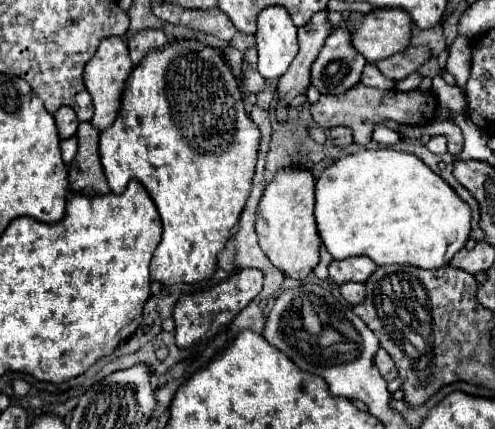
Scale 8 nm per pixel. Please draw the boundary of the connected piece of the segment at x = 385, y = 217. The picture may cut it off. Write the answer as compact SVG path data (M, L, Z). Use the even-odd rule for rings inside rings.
M362 150L336 160L316 182L320 238L336 260L368 256L378 266L410 264L438 270L466 246L472 208L414 154Z

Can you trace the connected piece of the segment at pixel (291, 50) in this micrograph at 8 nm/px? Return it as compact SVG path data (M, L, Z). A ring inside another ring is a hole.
M268 6L256 18L256 50L258 50L258 72L266 80L280 78L292 64L298 42L296 26L286 8Z

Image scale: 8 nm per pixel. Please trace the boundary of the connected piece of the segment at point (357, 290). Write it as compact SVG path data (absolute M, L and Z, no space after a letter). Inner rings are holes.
M344 282L340 284L340 294L342 298L346 298L350 304L358 304L364 296L364 284L356 284L356 282Z

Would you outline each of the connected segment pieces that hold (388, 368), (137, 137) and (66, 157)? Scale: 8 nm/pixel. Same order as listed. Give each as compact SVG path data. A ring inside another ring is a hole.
M380 348L380 350L376 352L374 362L376 362L376 366L378 366L378 370L380 370L380 374L382 374L382 378L384 378L386 382L390 382L390 380L396 378L396 366L394 366L392 358L386 354L386 350Z
M172 40L170 44L166 44L164 48L156 48L150 50L142 62L138 66L134 66L134 70L130 72L128 80L124 82L124 92L122 92L122 104L120 104L120 112L118 118L114 120L114 124L106 130L100 132L100 160L108 178L108 184L112 188L112 192L120 194L126 184L130 180L140 180L142 186L148 190L150 198L154 200L160 218L162 218L162 240L152 256L152 264L150 264L150 272L152 272L152 280L158 280L160 284L194 284L194 282L202 282L206 278L210 278L210 274L216 268L216 256L218 252L226 246L228 238L232 236L232 228L238 224L240 214L246 206L246 200L250 196L252 190L252 180L254 180L254 166L256 166L256 158L258 158L258 146L260 146L260 130L258 126L252 122L252 118L248 116L248 112L244 110L244 98L242 98L242 90L234 78L234 74L230 72L230 66L222 54L222 50L212 48L208 44L202 44L198 40Z
M74 136L68 138L68 140L60 140L60 150L62 150L62 160L68 166L72 162L72 158L74 158L76 150L78 150L78 140Z

